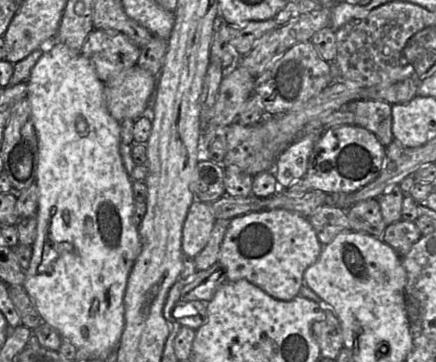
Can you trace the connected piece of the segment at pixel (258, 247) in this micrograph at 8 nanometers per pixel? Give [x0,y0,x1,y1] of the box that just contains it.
[218,209,322,301]

